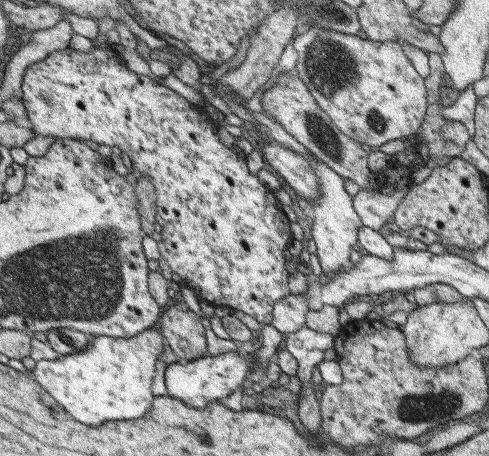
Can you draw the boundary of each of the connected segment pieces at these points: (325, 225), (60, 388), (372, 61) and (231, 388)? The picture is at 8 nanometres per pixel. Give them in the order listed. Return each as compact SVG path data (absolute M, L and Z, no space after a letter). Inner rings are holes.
M305 155L311 162L319 182L320 195L317 201L311 202L314 211L314 224L312 225L312 238L317 246L316 255L320 258L322 271L327 278L335 277L343 268L352 266L355 252L352 246L357 244L359 228L362 226L357 210L354 207L354 196L345 190L345 178L341 177L328 164L325 164L316 155Z
M143 331L140 335L125 339L113 336L97 336L85 350L72 355L62 355L57 360L36 361L31 370L35 380L59 404L63 404L69 414L73 414L75 420L87 424L87 426L101 426L109 420L131 420L141 418L147 411L152 410L157 396L153 395L153 376L157 370L159 354L166 349L163 334L156 331Z
M321 26L303 29L295 37L292 45L298 59L294 71L303 80L307 89L313 92L320 108L333 120L343 134L366 144L381 146L389 140L397 140L415 135L425 114L425 88L423 78L411 68L395 41L376 42L361 40L357 35L349 35L335 30L323 30Z
M231 351L219 355L205 354L201 359L188 361L185 365L171 363L166 367L164 380L166 390L172 397L177 397L195 409L205 409L211 401L221 401L229 394L243 391L243 384L247 380L246 374L253 370L255 360L251 353Z

